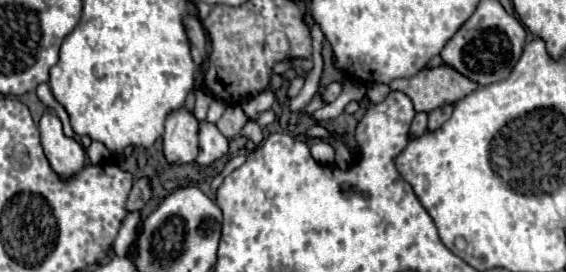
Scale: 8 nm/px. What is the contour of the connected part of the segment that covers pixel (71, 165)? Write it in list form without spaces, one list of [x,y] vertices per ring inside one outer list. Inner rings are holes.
[[[44,114],[42,116],[40,136],[42,136],[44,154],[46,154],[52,170],[60,178],[70,180],[86,166],[84,148],[74,138],[64,136],[58,116],[54,116],[54,114]]]

